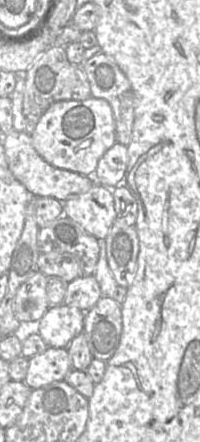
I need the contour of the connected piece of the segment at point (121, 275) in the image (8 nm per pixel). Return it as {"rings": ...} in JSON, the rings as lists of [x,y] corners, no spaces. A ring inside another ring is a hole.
{"rings":[[[115,220],[104,239],[106,258],[118,285],[127,289],[137,267],[139,238],[135,225],[119,225]]]}

